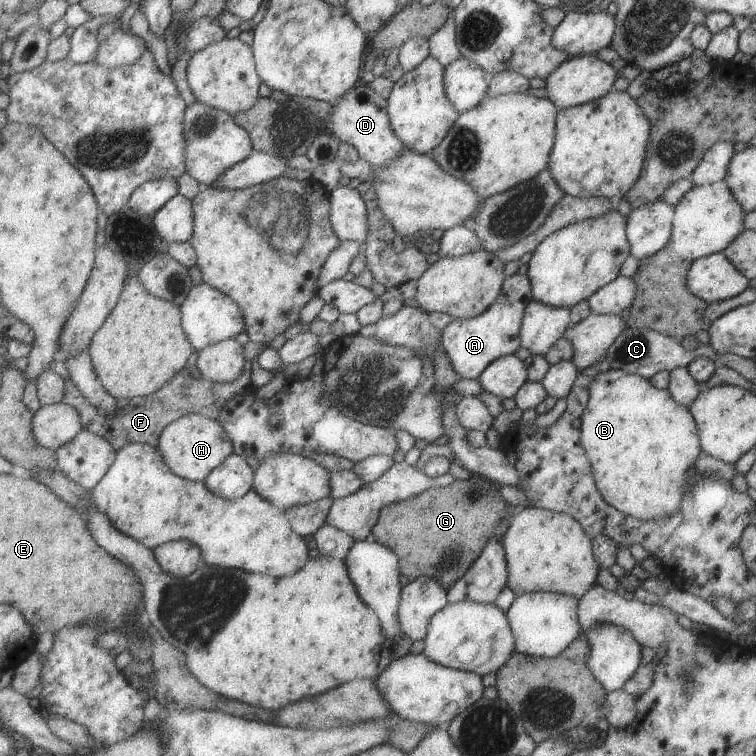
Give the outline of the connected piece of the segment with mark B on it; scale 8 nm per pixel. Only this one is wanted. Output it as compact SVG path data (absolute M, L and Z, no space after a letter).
M603 368L591 378L588 401L580 416L580 443L599 494L619 512L642 521L674 515L685 494L685 470L702 453L696 424L688 408L676 403L667 389L656 389L648 379L619 369Z

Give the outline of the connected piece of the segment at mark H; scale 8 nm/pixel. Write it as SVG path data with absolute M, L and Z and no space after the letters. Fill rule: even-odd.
M201 413L188 414L168 424L160 436L159 448L175 474L195 482L207 479L215 468L235 453L234 442L224 425Z

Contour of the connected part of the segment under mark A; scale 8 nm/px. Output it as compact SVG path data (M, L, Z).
M515 273L505 277L503 290L492 306L472 319L455 319L444 329L442 343L458 374L477 380L484 368L505 355L513 355L520 346L520 322L524 308L532 300L531 281L527 276Z

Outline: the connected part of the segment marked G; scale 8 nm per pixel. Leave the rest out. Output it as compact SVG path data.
M471 475L469 479L457 479L451 486L430 488L403 502L384 507L370 539L387 545L400 556L400 572L410 581L425 575L439 581L446 589L450 589L473 566L489 539L497 536L497 524L501 524L501 517L511 517L516 511L515 507L509 506L503 502L503 499L500 485L493 481L489 482L485 477Z

